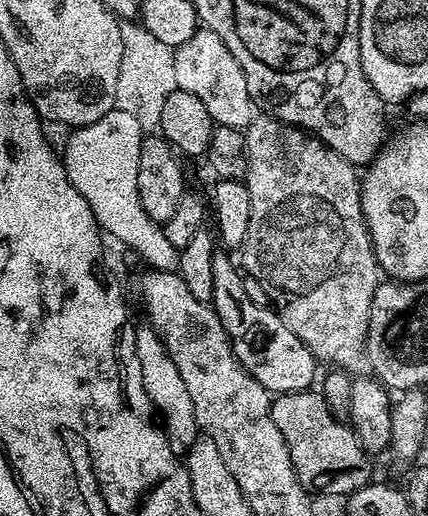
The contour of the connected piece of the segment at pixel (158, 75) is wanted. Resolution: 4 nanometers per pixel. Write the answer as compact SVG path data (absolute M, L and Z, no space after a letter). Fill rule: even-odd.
M124 22L122 32L123 54L115 89L114 107L133 115L144 132L155 131L161 120L163 101L177 89L174 76L173 47L163 44L136 22Z

